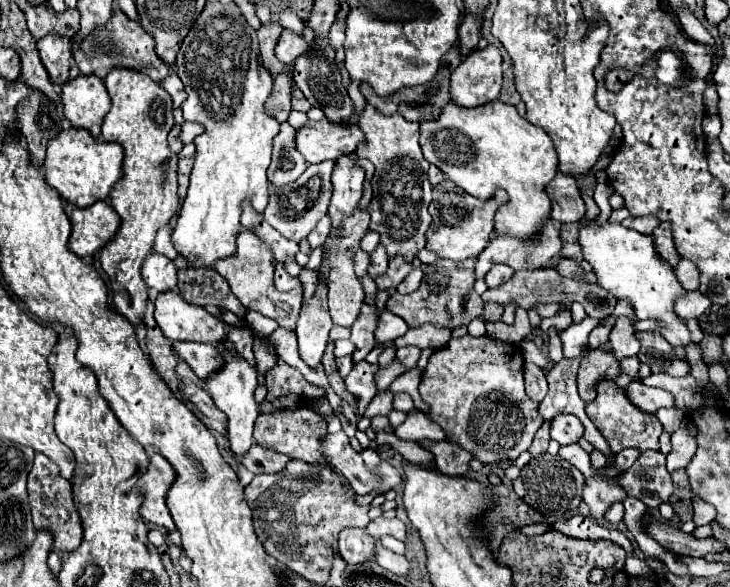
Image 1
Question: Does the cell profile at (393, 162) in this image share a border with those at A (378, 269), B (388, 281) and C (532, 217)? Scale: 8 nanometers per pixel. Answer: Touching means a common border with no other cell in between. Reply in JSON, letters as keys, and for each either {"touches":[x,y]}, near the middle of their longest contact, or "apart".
{"A":{"touches":[384,250]},"B":{"touches":[403,258]},"C":{"touches":[420,145]}}

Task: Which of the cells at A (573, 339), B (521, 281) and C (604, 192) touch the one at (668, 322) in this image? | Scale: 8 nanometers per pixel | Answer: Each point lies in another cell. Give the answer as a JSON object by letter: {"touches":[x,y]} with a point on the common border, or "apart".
{"A":"apart","B":{"touches":[606,291]},"C":{"touches":[601,223]}}

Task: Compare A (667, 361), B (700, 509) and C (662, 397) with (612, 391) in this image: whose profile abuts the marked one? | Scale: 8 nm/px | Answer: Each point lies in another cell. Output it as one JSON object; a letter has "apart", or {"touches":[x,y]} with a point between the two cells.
{"A":"apart","B":"apart","C":{"touches":[635,404]}}

